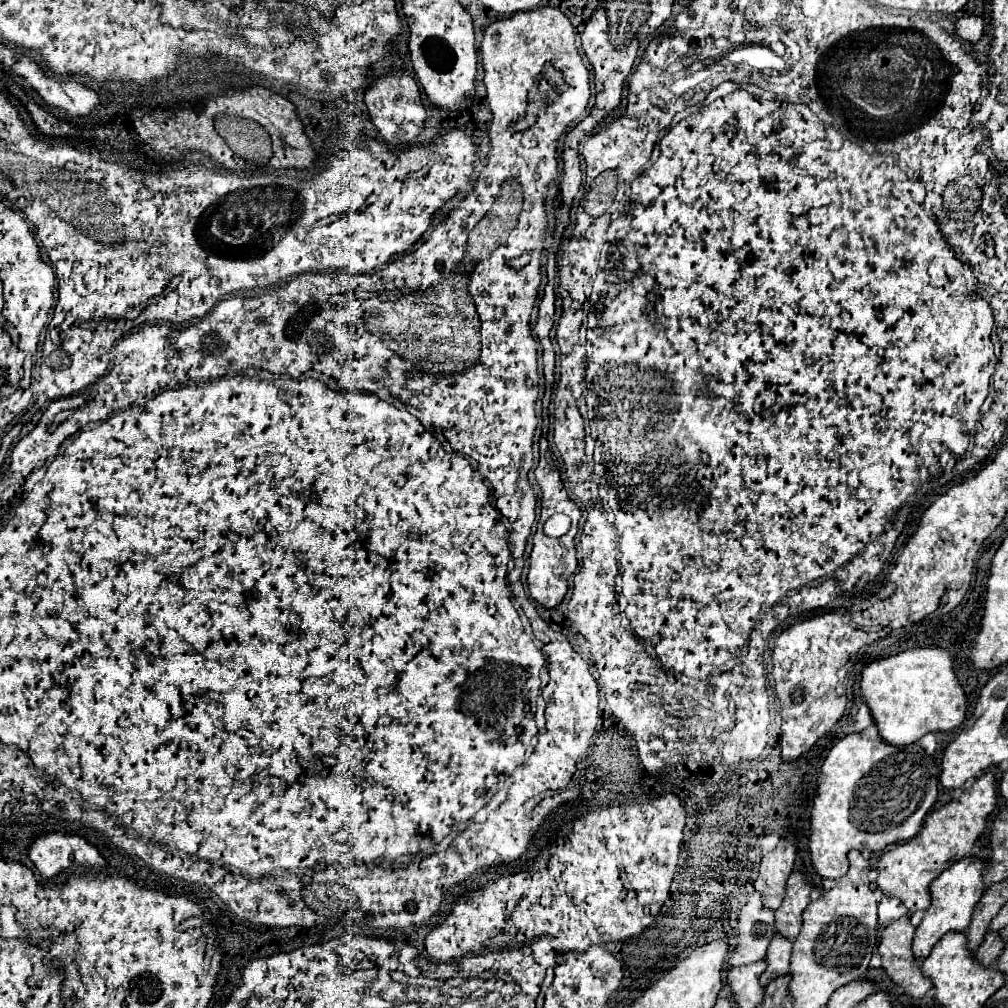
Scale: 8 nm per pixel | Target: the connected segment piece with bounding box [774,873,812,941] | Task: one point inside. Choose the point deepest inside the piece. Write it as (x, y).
(789, 915)

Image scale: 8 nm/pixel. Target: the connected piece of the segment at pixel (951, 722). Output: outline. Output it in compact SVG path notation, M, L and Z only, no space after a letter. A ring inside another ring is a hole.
M918 647L872 661L862 669L860 691L870 707L880 739L888 745L910 745L934 731L950 731L964 721L966 695L944 649Z

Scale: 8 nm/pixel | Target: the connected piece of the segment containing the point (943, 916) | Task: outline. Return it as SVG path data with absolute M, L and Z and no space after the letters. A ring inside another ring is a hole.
M964 857L964 859L956 861L954 865L950 865L944 873L940 873L940 877L936 877L936 881L932 881L932 885L928 889L930 897L932 897L932 903L926 909L924 919L918 925L918 929L914 933L914 941L912 941L912 953L914 953L916 959L928 957L928 953L932 951L932 947L948 931L956 931L958 933L958 931L964 931L970 925L972 911L974 911L978 899L984 893L982 871L984 871L984 861L982 859Z

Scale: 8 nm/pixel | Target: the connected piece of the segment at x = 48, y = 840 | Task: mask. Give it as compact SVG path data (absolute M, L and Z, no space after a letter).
M50 831L44 835L38 835L28 855L36 869L40 871L42 879L50 879L64 869L70 867L104 867L106 861L98 853L98 849L88 843L80 835Z

